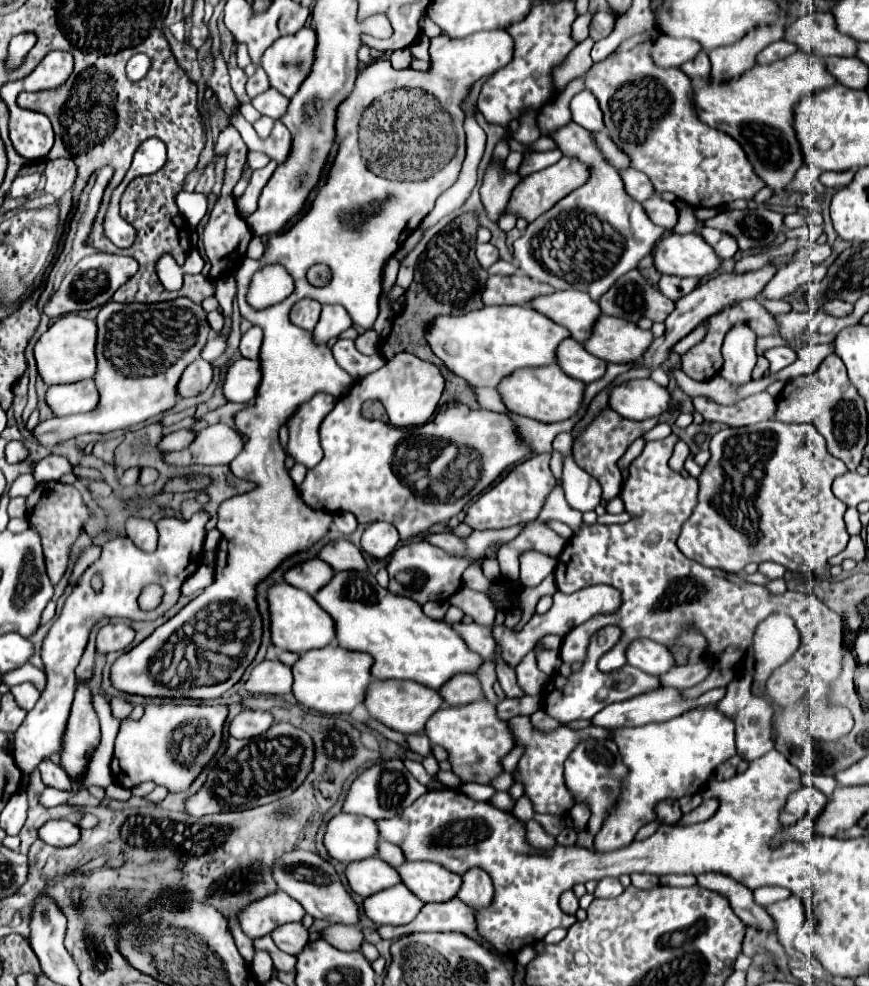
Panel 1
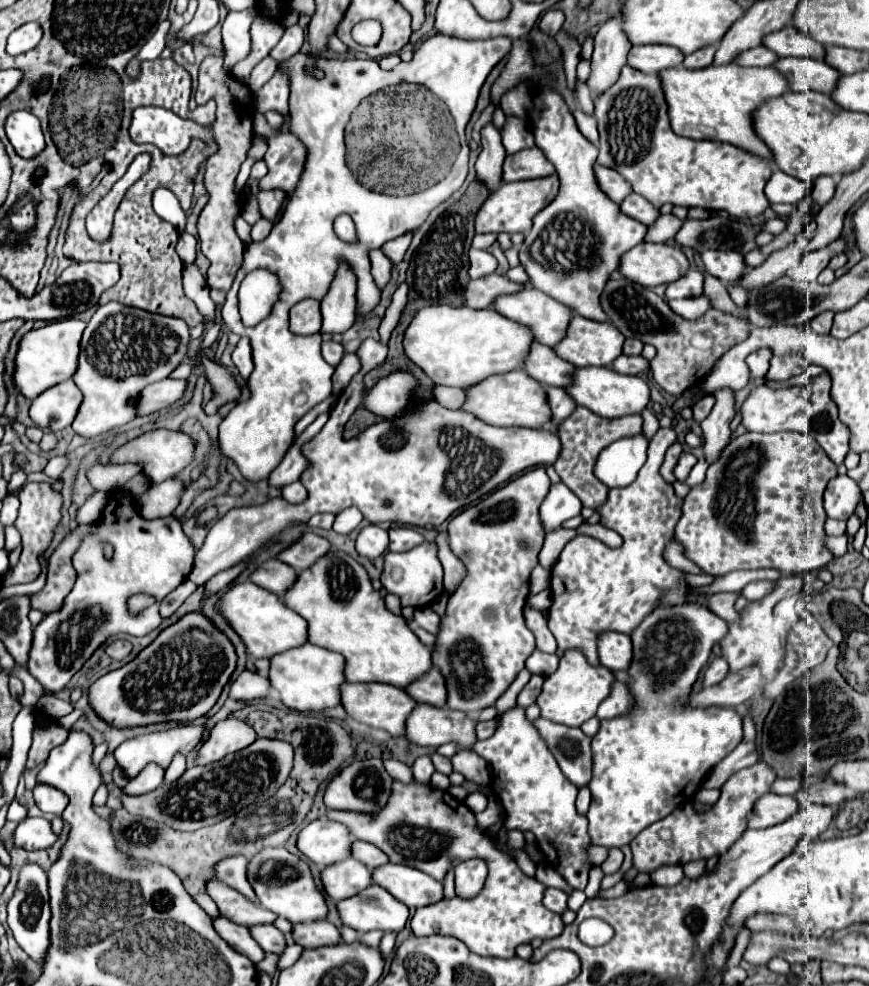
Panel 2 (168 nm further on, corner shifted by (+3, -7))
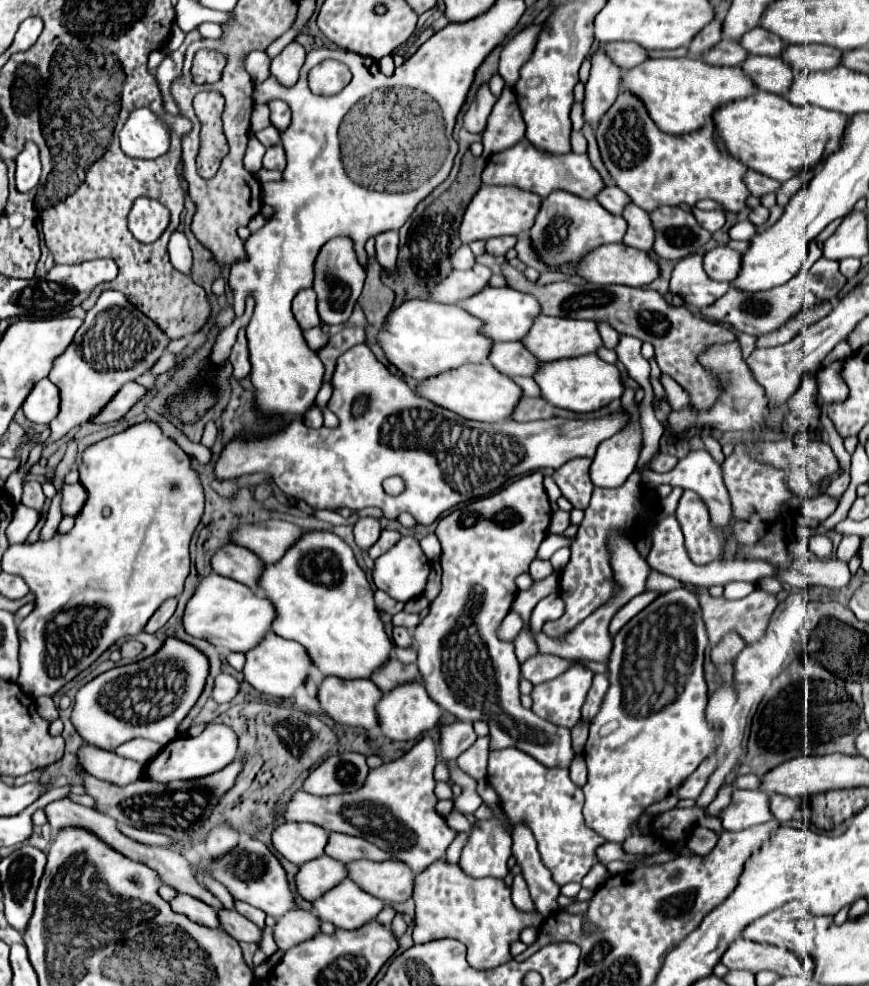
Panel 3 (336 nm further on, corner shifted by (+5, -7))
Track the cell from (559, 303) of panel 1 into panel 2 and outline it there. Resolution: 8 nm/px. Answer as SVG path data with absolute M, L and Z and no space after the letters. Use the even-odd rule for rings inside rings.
M525 289L525 291L519 291L517 295L503 295L493 303L491 309L499 311L501 315L505 315L517 323L531 327L535 339L549 347L555 347L555 343L559 343L559 339L563 339L563 335L567 335L567 323L571 323L571 319L573 319L573 311L567 305L559 303L557 299L553 299L551 295L547 295L539 289Z

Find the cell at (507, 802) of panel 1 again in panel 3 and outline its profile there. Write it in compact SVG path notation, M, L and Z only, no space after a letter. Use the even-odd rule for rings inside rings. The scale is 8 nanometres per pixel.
M447 763L447 765L450 767L450 778L463 789L461 795L455 799L455 807L461 813L469 813L469 815L475 813L479 809L479 805L483 803L477 793L477 781L473 777L469 777L459 767L455 767L455 763Z

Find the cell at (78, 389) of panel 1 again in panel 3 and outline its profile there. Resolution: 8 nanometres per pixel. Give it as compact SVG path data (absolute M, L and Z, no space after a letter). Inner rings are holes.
M49 379L37 381L21 409L31 423L49 425L55 419L55 415L59 413L59 391L57 391L57 387L53 387L53 383Z

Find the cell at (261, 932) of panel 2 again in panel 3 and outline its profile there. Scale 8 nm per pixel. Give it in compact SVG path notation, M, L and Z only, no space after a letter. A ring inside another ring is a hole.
M217 909L217 915L219 915L221 929L225 933L229 933L233 939L237 939L237 941L249 941L249 943L259 943L261 931L259 931L259 927L255 927L255 923L251 923L249 919L245 919L237 911Z

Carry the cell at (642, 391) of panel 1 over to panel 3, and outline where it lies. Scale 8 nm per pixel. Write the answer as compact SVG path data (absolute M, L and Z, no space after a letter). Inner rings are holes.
M581 355L581 359L557 359L553 363L539 363L533 375L541 389L541 397L561 409L569 411L595 411L613 399L619 399L625 385L615 365L601 361L597 355Z

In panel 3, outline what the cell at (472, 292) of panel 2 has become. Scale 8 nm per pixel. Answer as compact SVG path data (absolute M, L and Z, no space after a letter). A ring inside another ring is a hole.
M473 265L469 271L453 269L441 283L429 289L433 301L439 303L455 303L459 299L471 297L479 293L491 277L491 271L483 265Z

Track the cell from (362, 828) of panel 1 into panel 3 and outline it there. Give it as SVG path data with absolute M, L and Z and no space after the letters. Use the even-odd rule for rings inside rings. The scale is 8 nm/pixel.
M283 823L271 833L273 847L287 861L301 865L323 855L327 833L313 823Z

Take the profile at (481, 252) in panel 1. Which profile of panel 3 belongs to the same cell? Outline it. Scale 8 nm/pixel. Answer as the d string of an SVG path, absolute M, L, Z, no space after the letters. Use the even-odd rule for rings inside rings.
M461 245L455 253L453 253L453 259L451 259L451 265L453 269L469 269L475 265L475 257L471 253L471 249L467 245Z

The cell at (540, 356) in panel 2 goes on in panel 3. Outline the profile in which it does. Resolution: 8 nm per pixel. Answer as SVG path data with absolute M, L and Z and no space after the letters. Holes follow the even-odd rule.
M519 341L511 343L495 343L489 351L489 363L501 371L503 375L517 377L527 375L531 377L537 371L537 359L525 351L525 347Z

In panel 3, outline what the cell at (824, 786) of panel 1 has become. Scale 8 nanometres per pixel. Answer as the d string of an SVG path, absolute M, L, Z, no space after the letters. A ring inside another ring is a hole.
M739 775L733 781L733 785L735 785L735 789L757 789L759 779L757 779L757 775Z

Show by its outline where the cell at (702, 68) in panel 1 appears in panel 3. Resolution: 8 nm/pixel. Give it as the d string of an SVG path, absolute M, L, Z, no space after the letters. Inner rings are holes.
M715 17L713 23L707 23L705 29L701 29L699 35L693 37L691 45L689 45L689 55L691 57L701 57L707 49L711 49L715 43L721 41L721 17Z

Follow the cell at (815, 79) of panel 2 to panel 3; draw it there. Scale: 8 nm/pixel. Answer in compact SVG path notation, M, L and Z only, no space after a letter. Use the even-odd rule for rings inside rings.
M749 55L749 59L741 63L741 69L745 71L745 75L749 75L755 81L757 89L775 95L783 95L785 91L789 91L797 75L797 71L793 71L779 57Z

